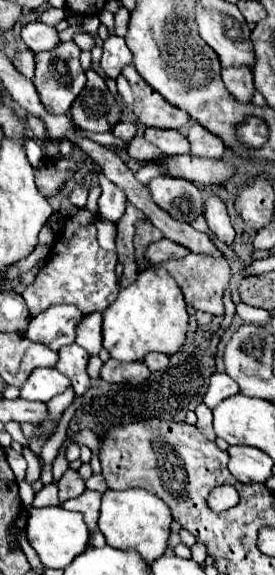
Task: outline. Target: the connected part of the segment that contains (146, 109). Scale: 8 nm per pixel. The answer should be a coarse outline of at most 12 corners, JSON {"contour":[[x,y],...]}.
{"contour":[[123,69],[145,127],[183,129],[191,117],[161,99],[135,71]]}

